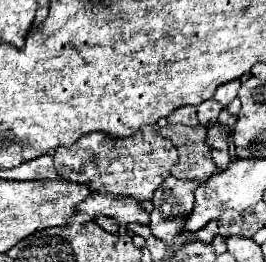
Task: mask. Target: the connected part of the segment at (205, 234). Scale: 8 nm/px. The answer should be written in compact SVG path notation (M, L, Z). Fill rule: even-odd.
M210 222L208 226L204 226L202 230L198 230L198 234L192 234L192 238L194 240L200 240L200 242L206 242L206 244L210 244L212 242L212 238L218 234L218 224L216 222Z

